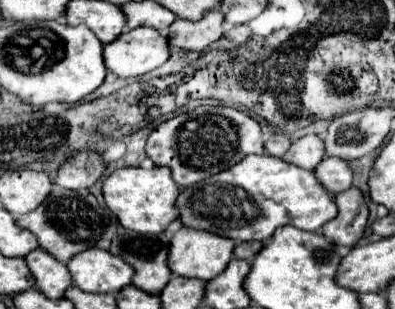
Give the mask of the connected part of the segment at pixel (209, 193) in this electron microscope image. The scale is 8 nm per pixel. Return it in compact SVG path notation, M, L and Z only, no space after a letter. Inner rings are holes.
M252 155L244 157L244 161L238 161L232 165L232 169L216 173L216 177L208 177L208 181L198 181L196 185L190 185L188 189L180 189L182 193L176 199L176 207L180 211L180 221L186 227L216 233L220 237L228 237L234 241L266 241L272 237L276 227L292 225L302 231L314 231L318 233L326 221L336 217L336 205L330 193L316 181L312 171L300 169L296 165L290 165L278 157L272 155Z

